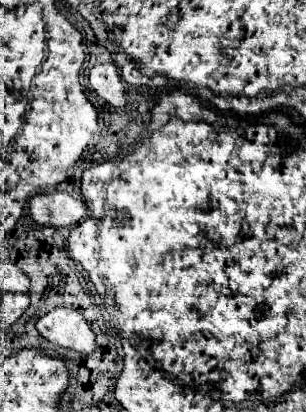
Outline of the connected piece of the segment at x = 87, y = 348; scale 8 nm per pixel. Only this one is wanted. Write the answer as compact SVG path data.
M55 308L53 312L45 314L37 320L37 330L49 342L75 350L83 356L91 356L97 348L97 336L89 328L87 320L81 312L69 308Z

